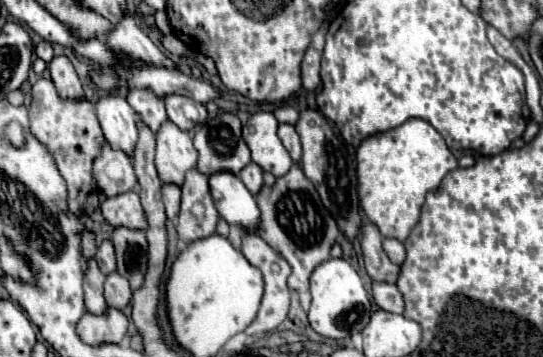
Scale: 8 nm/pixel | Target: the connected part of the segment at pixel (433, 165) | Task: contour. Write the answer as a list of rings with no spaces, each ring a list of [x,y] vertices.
[[[421,118],[373,134],[357,148],[357,194],[365,216],[387,238],[405,242],[419,220],[425,194],[435,190],[443,176],[457,168],[457,160],[447,148],[441,134]]]

